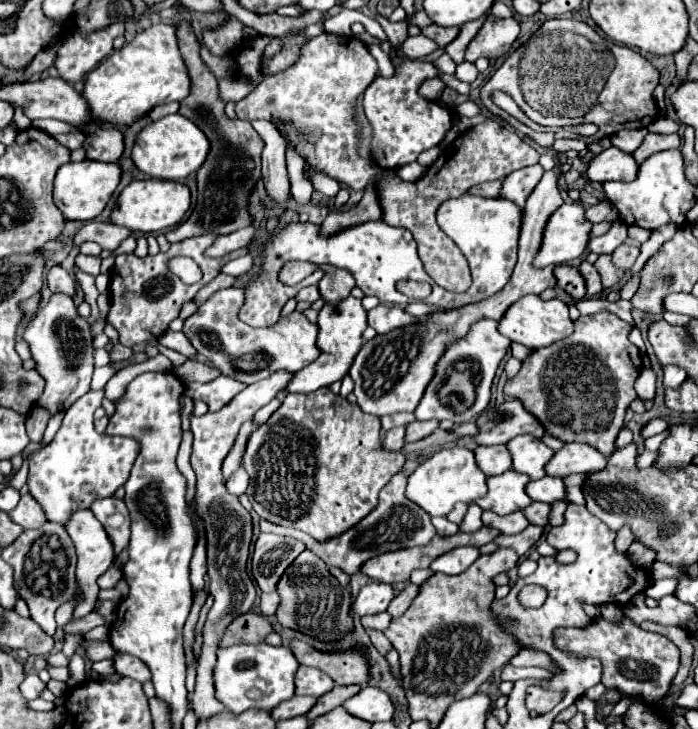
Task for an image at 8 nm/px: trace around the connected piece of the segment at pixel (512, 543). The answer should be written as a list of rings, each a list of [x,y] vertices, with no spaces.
[[[528,525],[524,531],[520,531],[520,533],[516,533],[516,535],[498,535],[496,539],[494,539],[494,543],[498,545],[498,547],[510,547],[510,549],[514,549],[520,557],[524,557],[534,545],[536,545],[536,541],[540,539],[540,535],[542,535],[542,527],[538,527],[538,525]]]

